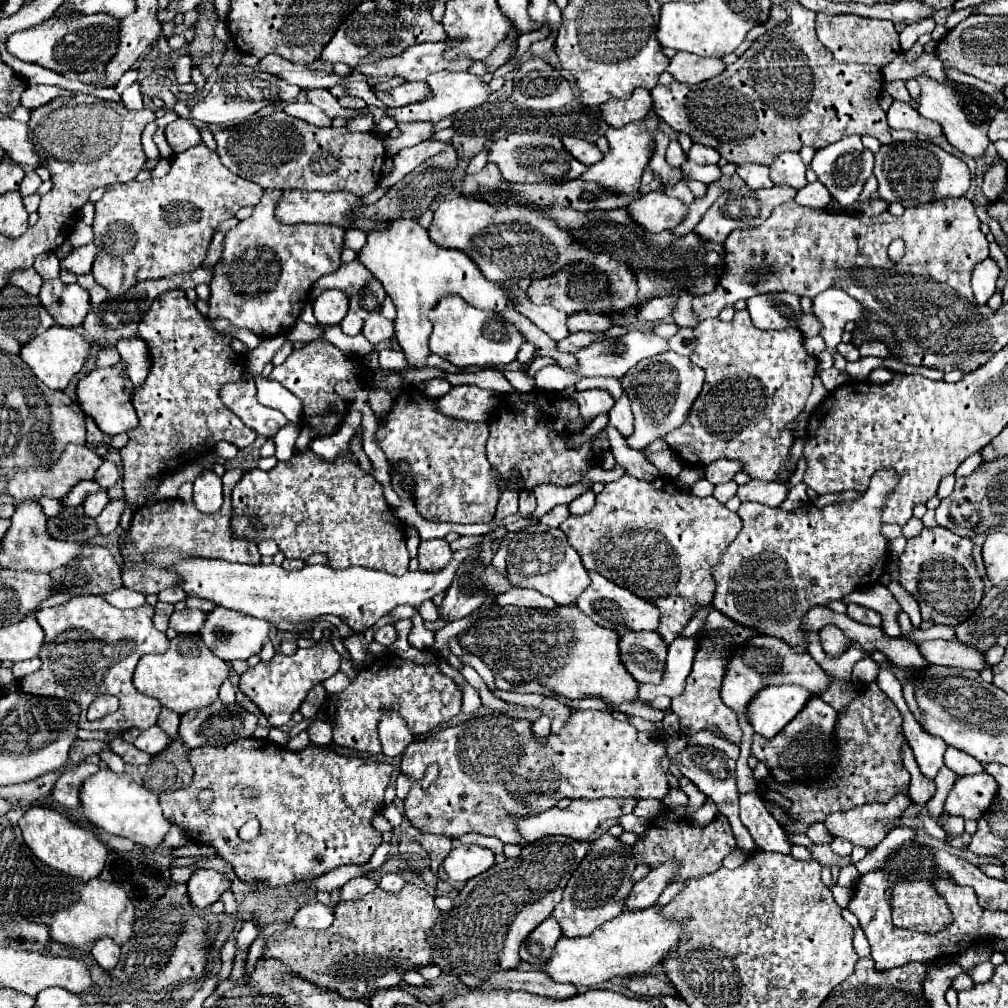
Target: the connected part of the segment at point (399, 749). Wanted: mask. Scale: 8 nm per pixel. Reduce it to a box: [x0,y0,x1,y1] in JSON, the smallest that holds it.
[378,709,414,757]

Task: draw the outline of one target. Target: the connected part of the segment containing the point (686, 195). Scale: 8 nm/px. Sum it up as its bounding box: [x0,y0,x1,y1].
[665,180,695,205]

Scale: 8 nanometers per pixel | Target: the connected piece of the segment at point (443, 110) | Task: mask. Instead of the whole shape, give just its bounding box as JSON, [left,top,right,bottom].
[386,71,490,123]

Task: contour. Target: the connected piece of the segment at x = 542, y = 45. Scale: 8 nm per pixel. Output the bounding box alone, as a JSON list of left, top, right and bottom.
[530,30,558,56]

